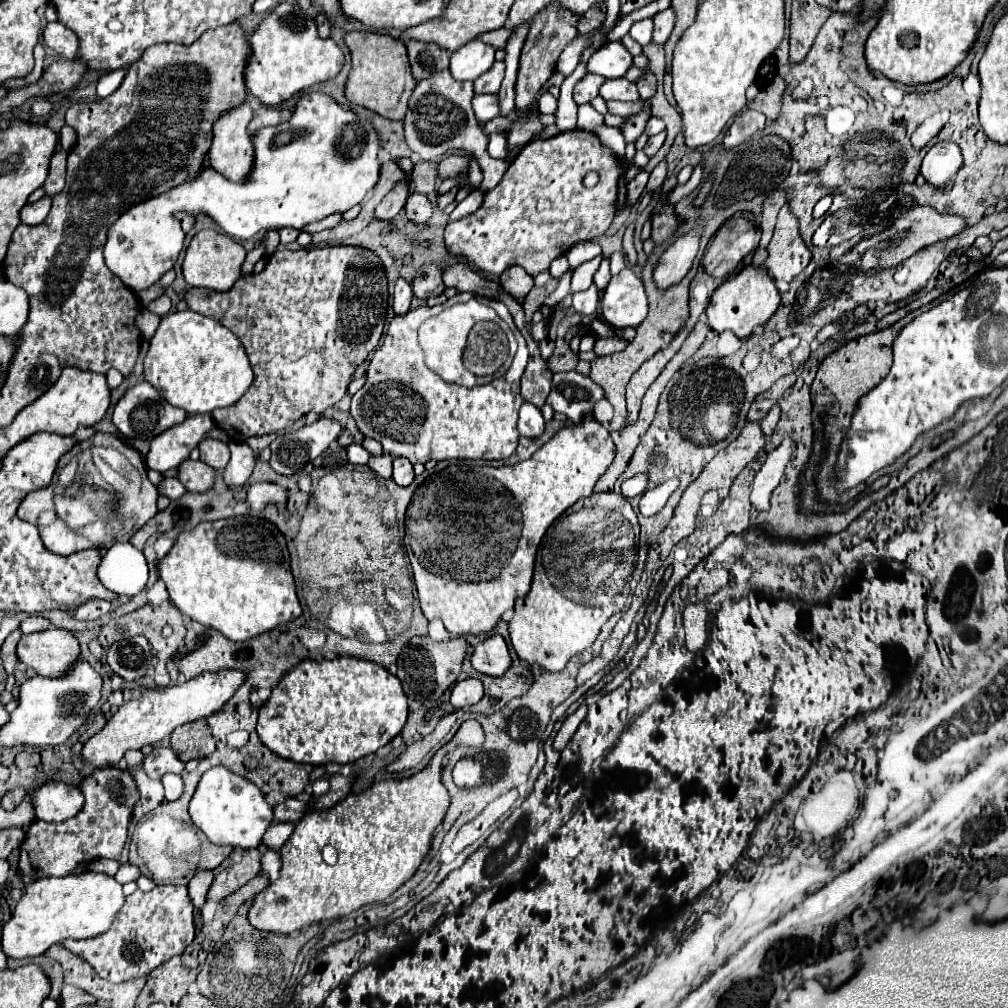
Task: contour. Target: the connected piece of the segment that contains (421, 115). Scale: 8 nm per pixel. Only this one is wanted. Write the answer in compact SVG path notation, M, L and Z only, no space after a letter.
M444 69L436 75L430 75L428 79L418 81L416 91L412 93L412 99L408 105L408 115L404 119L404 131L406 131L408 147L420 159L436 161L450 149L464 149L464 151L476 155L478 165L484 173L482 191L486 193L502 181L510 163L502 161L502 159L492 159L486 153L488 133L480 127L480 121L474 115L472 99L474 99L474 83L456 81L448 69Z

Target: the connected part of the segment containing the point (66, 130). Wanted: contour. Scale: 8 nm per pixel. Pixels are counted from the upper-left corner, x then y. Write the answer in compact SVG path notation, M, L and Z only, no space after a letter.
M68 125L62 127L62 131L60 131L60 145L62 145L64 151L70 151L76 145L76 131L72 127L68 127Z

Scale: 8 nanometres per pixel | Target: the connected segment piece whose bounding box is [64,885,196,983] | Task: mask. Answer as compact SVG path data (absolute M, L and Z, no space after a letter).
M156 885L148 893L138 889L126 897L126 903L106 933L80 941L68 941L64 945L82 955L82 959L86 959L102 979L110 983L124 983L134 977L150 975L150 971L168 959L182 955L196 935L192 921L194 911L192 903L188 903L186 885Z

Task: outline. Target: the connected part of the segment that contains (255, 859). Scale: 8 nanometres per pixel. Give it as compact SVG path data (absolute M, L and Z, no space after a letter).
M266 845L254 847L254 849L242 849L234 847L232 855L224 859L216 869L214 869L214 881L208 891L208 899L212 901L222 901L236 889L240 889L244 883L254 879L260 873L260 857L272 851Z

